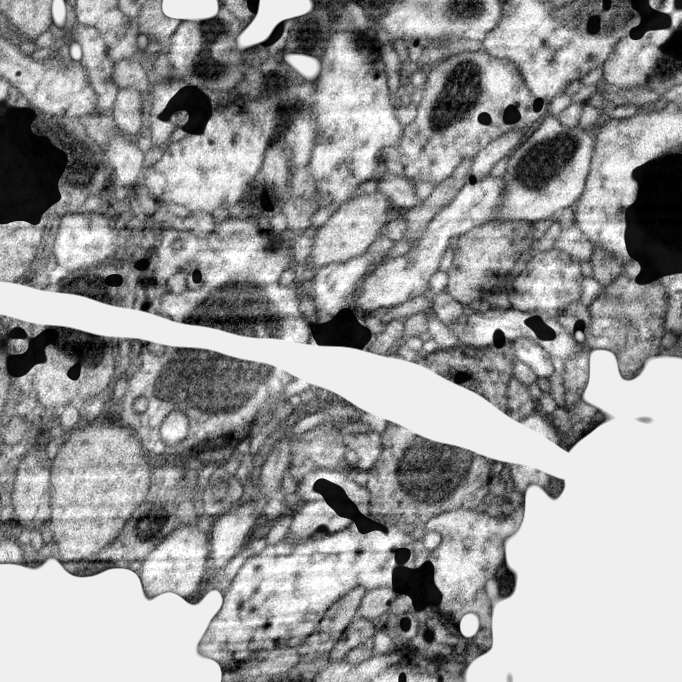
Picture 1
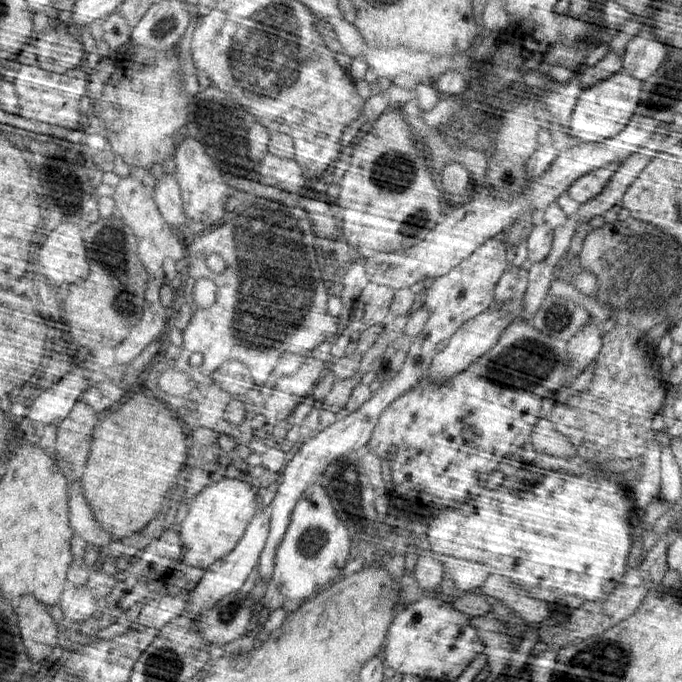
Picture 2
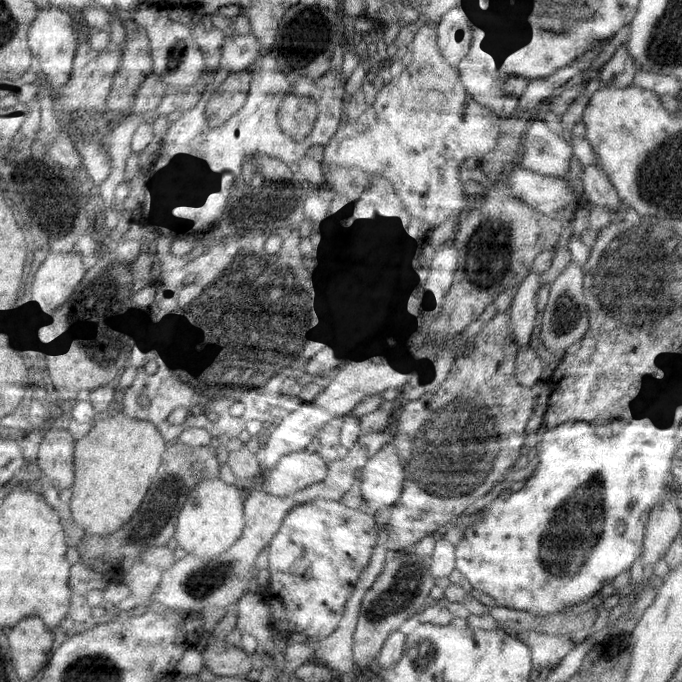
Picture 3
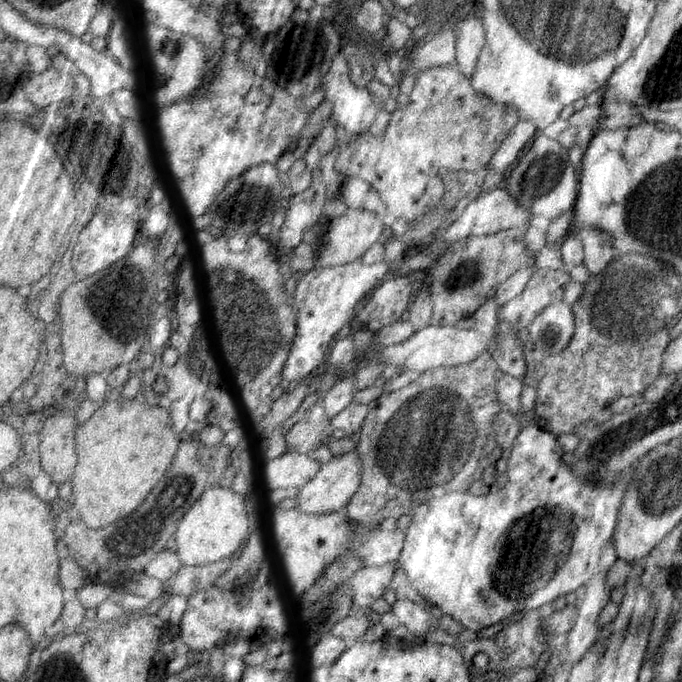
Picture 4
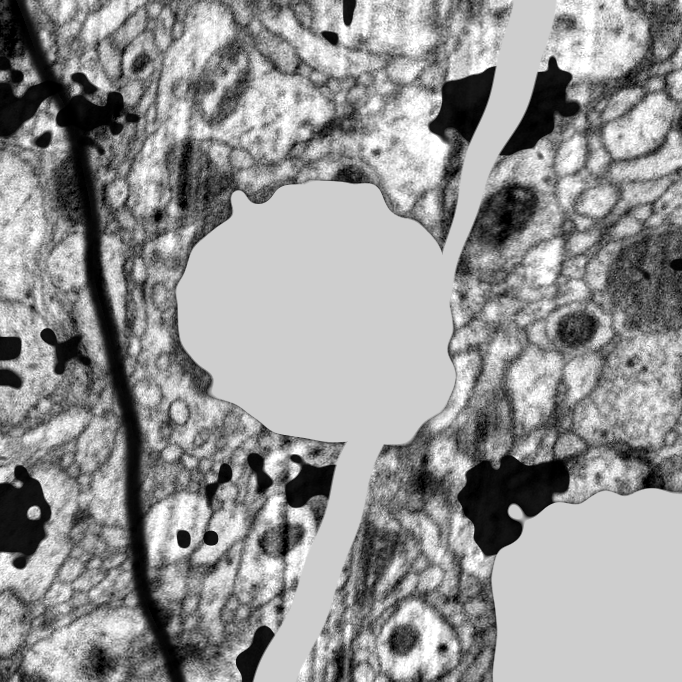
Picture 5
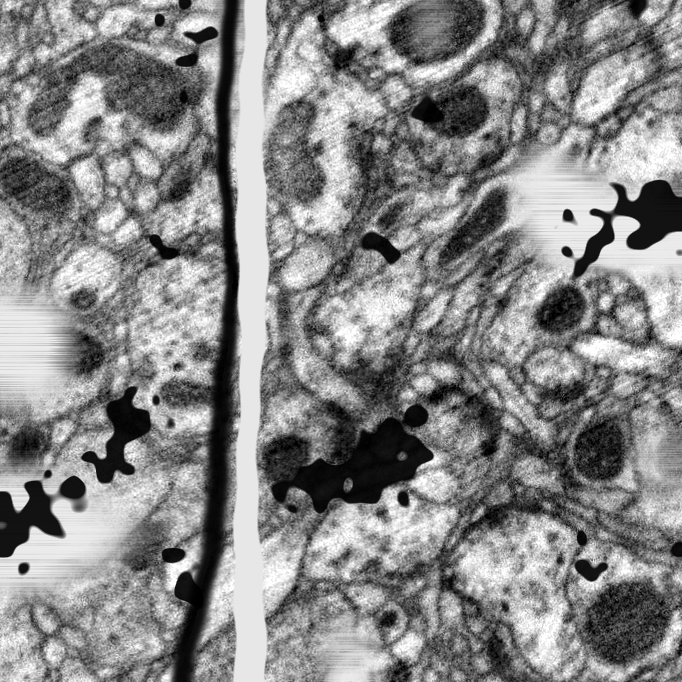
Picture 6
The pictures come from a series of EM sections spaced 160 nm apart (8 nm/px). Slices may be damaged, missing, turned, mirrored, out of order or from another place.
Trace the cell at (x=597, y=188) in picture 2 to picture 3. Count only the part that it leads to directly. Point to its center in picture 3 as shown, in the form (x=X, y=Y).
(x=546, y=195)

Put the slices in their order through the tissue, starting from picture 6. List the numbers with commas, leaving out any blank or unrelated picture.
6, 1, 4, 3, 5, 2

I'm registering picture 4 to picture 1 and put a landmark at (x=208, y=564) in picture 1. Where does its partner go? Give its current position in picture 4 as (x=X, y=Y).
(x=239, y=534)

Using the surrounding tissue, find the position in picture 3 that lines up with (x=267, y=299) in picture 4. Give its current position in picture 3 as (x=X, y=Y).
(x=284, y=302)

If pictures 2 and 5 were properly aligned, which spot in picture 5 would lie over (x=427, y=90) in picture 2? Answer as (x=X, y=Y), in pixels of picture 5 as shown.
(x=400, y=94)

